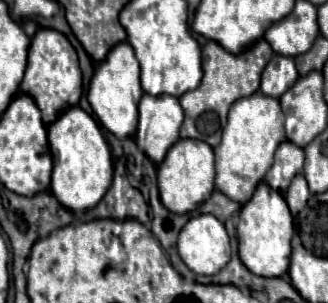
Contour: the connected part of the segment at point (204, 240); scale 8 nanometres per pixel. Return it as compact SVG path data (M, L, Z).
M214 215L190 219L178 237L178 255L198 275L216 275L230 261L230 237Z

